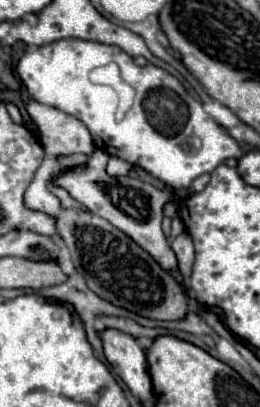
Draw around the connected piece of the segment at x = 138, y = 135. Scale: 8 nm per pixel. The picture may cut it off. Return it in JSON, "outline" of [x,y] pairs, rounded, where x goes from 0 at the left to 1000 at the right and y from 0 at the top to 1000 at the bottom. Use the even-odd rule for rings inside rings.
{"outline":[[[235,96],[227,106],[135,113],[127,125],[81,140],[65,179],[127,243],[150,243],[150,253],[181,253],[196,263],[227,263],[235,273],[258,273],[265,283],[288,283],[335,302],[373,366],[558,415],[665,464],[727,459],[742,440],[781,425],[812,425],[865,391],[919,391],[935,381],[912,346],[858,322],[858,312],[819,302],[819,292],[781,273],[781,258],[704,219],[688,194],[581,155],[550,165],[519,160],[512,145],[442,111]],[[365,155],[450,155],[473,174],[473,194],[527,224],[504,273],[465,297],[442,292],[435,253],[419,238],[404,238],[427,233],[427,219],[396,224],[396,214],[342,204],[342,179]],[[565,297],[619,327],[604,327]],[[742,332],[773,342],[773,361],[750,371],[712,361]]]}

